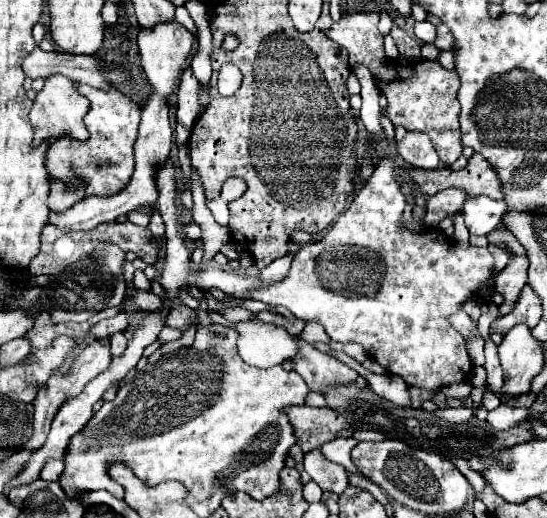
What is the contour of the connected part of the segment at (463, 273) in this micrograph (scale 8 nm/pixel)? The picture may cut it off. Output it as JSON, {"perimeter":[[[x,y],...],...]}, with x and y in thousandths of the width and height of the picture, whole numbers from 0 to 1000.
{"perimeter":[[[693,303],[678,346],[649,373],[642,396],[623,411],[590,461],[550,477],[536,496],[525,535],[499,550],[481,550],[466,531],[441,531],[404,515],[356,523],[356,554],[382,566],[389,554],[411,569],[463,577],[484,589],[525,593],[550,620],[583,620],[605,658],[656,662],[707,716],[729,724],[744,743],[766,751],[803,751],[810,743],[843,739],[857,728],[857,685],[850,651],[828,635],[821,608],[835,604],[846,585],[879,573],[883,550],[901,531],[901,488],[890,477],[843,477],[821,469],[803,442],[755,446],[733,431],[740,380],[722,349],[722,315],[711,303]]]}

